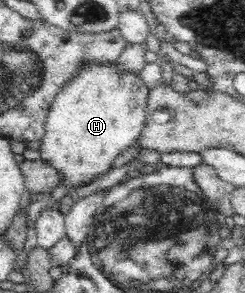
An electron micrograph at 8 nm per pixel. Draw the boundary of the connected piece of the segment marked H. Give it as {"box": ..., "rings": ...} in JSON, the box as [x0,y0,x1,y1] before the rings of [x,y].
{"box":[41,60,149,187],"rings":[[[92,60],[64,82],[49,108],[46,132],[41,139],[41,160],[52,165],[62,175],[62,184],[74,187],[86,186],[107,174],[114,160],[133,144],[141,134],[148,114],[149,88],[139,77],[138,70],[123,70],[116,60]]]}

